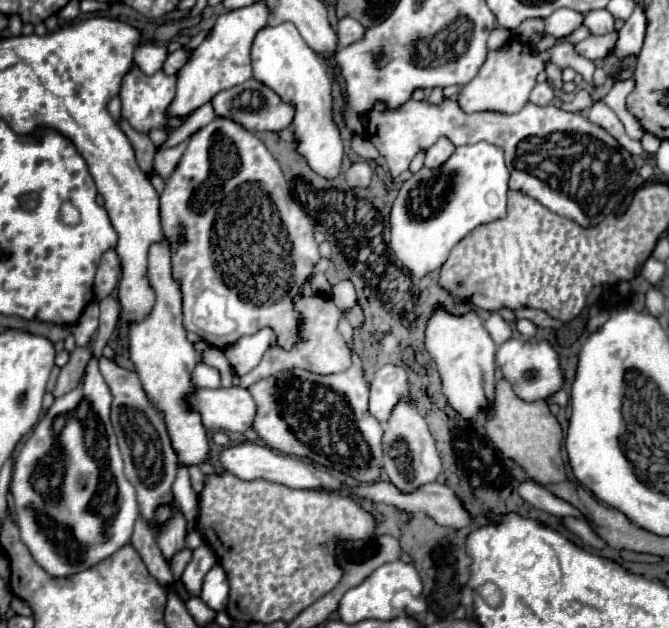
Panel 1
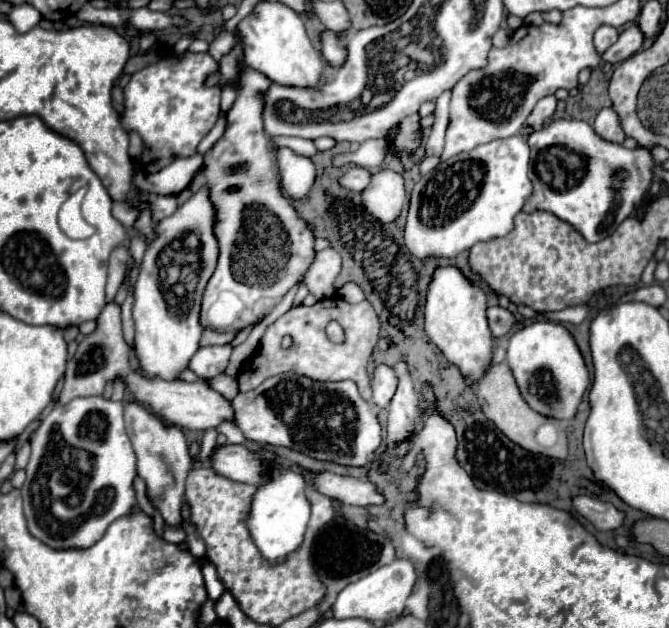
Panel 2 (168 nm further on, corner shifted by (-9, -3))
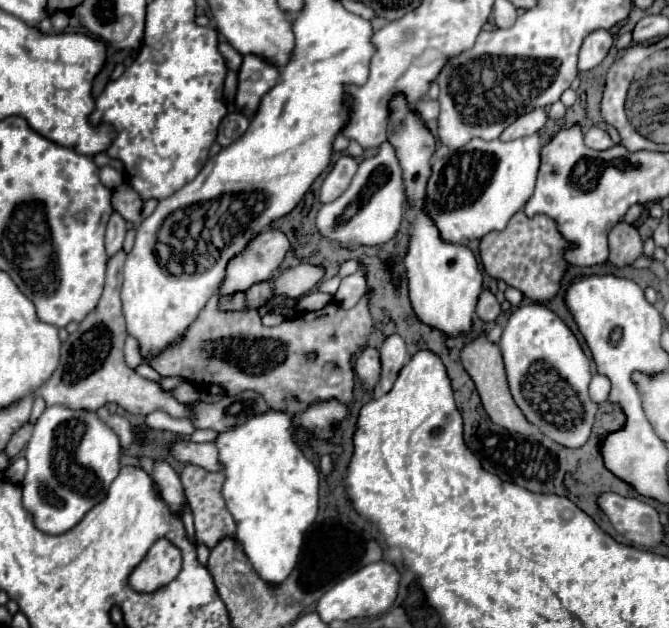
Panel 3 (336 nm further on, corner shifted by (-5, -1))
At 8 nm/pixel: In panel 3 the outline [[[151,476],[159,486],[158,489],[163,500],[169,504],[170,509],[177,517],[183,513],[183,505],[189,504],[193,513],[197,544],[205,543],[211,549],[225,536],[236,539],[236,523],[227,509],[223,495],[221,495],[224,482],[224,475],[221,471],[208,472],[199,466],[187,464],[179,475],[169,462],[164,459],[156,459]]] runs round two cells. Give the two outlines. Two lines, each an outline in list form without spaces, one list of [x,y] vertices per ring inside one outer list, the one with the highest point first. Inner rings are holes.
[[[156,459],[153,466],[152,480],[157,486],[163,500],[169,504],[170,509],[177,517],[183,513],[183,505],[187,503],[183,483],[175,468],[164,459]]]
[[[187,464],[180,473],[180,480],[183,483],[186,501],[193,513],[197,544],[205,543],[211,549],[225,536],[236,539],[236,523],[221,495],[224,482],[223,473],[221,471],[208,472],[199,466]]]

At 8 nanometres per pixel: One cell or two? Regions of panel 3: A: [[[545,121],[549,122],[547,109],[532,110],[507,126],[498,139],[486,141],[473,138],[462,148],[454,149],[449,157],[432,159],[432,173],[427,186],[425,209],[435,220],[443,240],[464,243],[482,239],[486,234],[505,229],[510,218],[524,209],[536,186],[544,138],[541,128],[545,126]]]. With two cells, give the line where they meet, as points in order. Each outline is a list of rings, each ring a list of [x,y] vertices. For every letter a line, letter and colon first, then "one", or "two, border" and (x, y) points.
A: two, border (540, 133), (531, 133), (507, 140), (497, 139)

